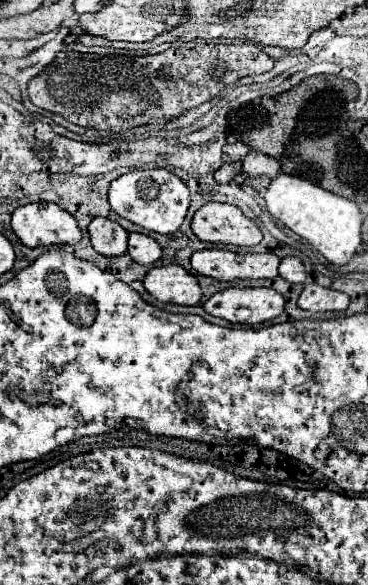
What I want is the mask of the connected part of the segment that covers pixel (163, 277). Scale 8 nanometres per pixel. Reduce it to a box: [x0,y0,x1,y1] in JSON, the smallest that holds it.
[143,265,201,305]

